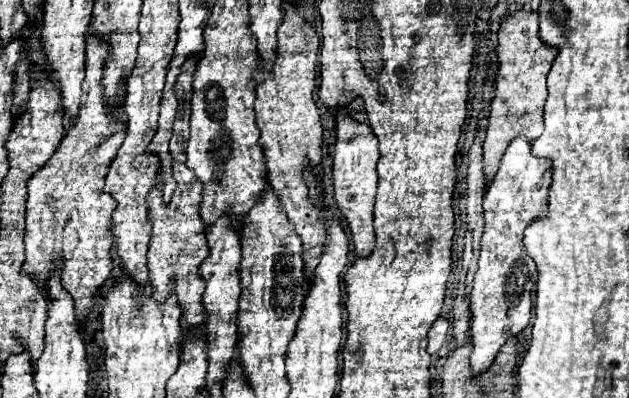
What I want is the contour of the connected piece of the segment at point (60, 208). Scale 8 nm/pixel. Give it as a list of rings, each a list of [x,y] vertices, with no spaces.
[[[87,35],[87,75],[83,81],[83,95],[81,95],[81,107],[77,121],[67,127],[65,137],[61,139],[57,151],[47,161],[47,165],[37,171],[27,187],[29,187],[29,199],[27,199],[27,229],[25,229],[25,261],[21,273],[31,275],[35,279],[35,285],[47,293],[49,291],[49,277],[55,269],[61,269],[61,283],[71,293],[75,301],[77,311],[77,323],[85,323],[93,313],[93,297],[97,295],[99,287],[107,281],[113,263],[111,263],[111,235],[109,235],[109,221],[115,209],[115,199],[103,191],[105,175],[109,169],[109,163],[115,159],[117,149],[121,147],[125,139],[125,123],[111,119],[111,109],[101,101],[103,95],[103,63],[109,55],[109,47],[99,41],[93,35]]]

